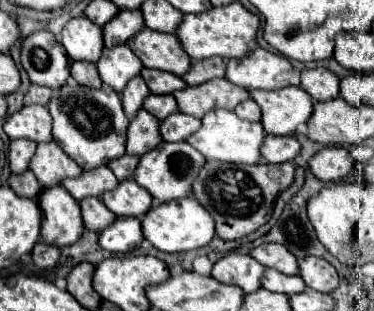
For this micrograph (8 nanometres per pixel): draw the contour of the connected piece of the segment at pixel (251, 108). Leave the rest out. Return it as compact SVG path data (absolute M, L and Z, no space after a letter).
M253 98L241 102L237 108L235 108L235 114L243 120L249 120L249 122L259 122L261 120L261 110L257 106L257 102Z

